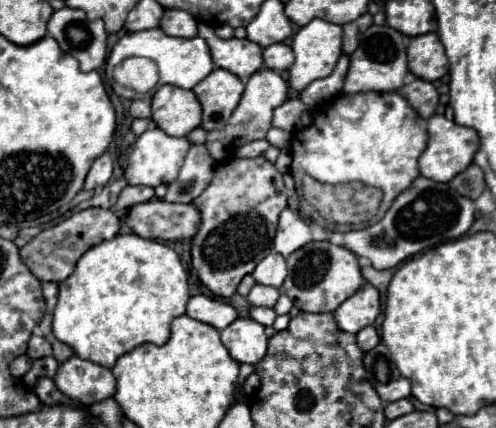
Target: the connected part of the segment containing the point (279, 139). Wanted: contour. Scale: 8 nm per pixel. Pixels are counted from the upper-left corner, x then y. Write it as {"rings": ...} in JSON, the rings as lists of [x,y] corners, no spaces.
{"rings":[[[271,128],[269,134],[267,134],[267,140],[269,140],[273,146],[277,146],[277,148],[285,148],[285,146],[289,146],[291,136],[289,136],[287,132],[283,132],[281,128]]]}

